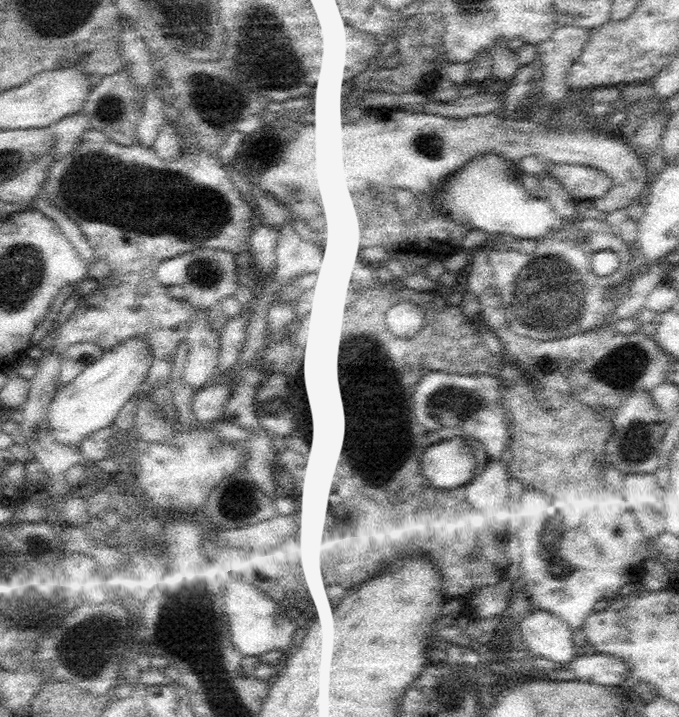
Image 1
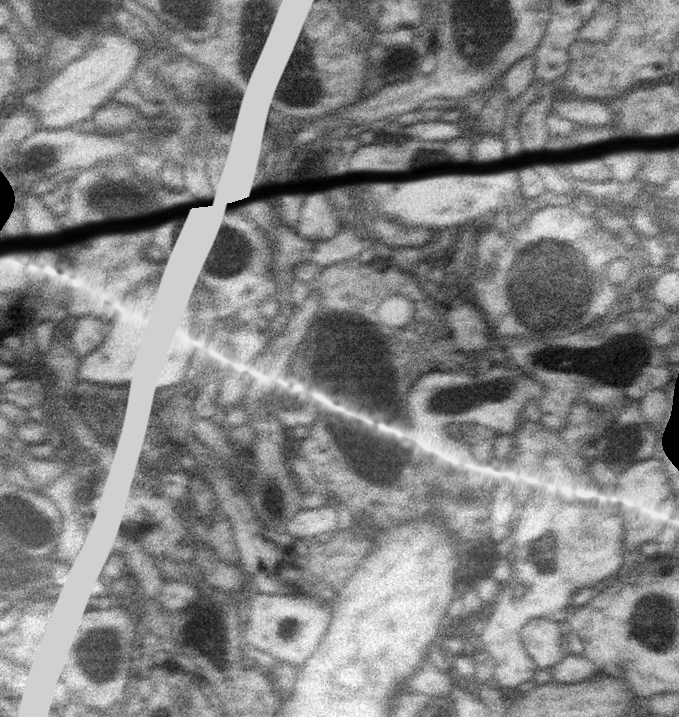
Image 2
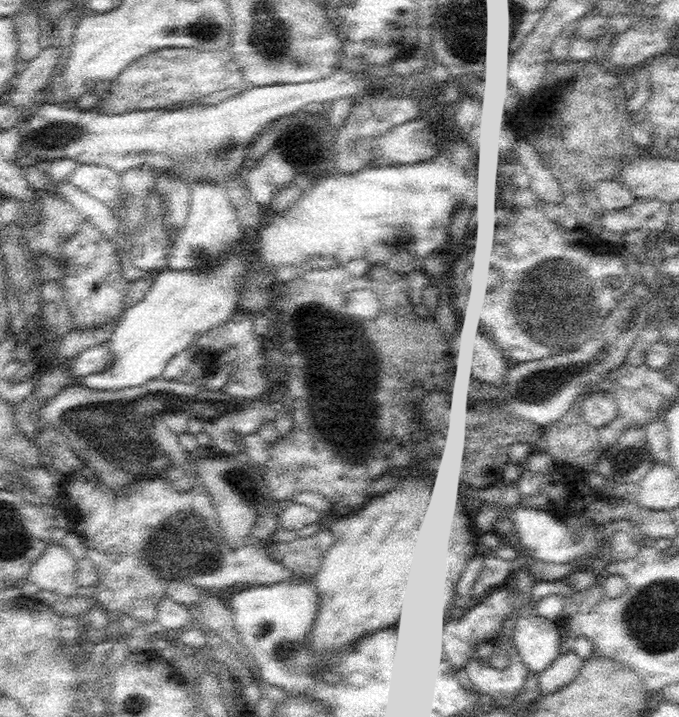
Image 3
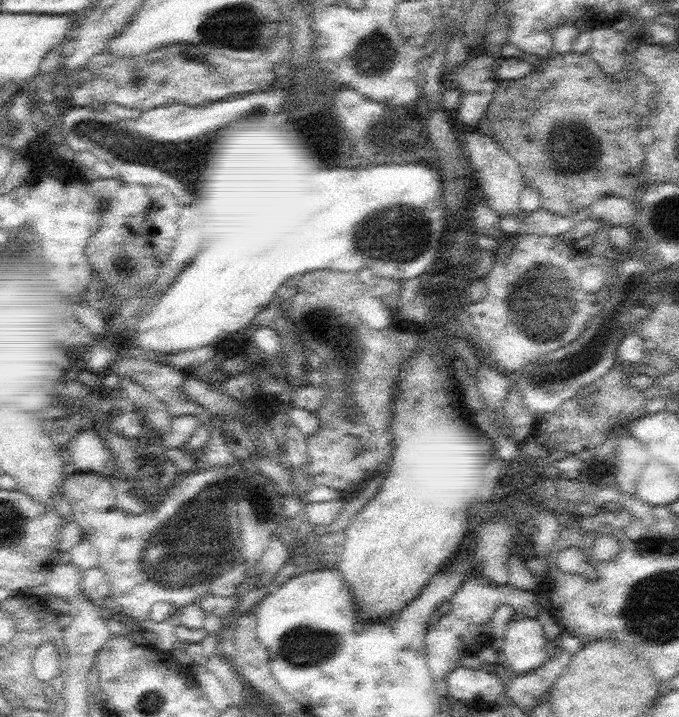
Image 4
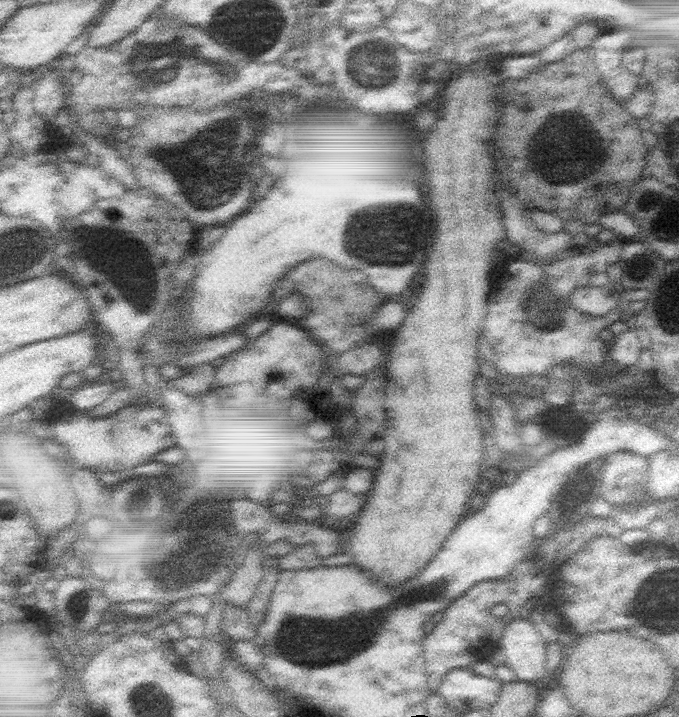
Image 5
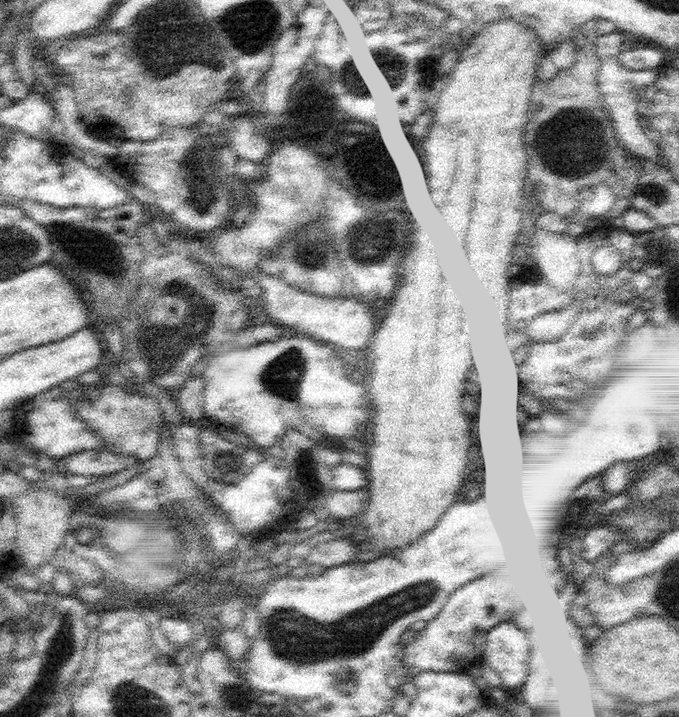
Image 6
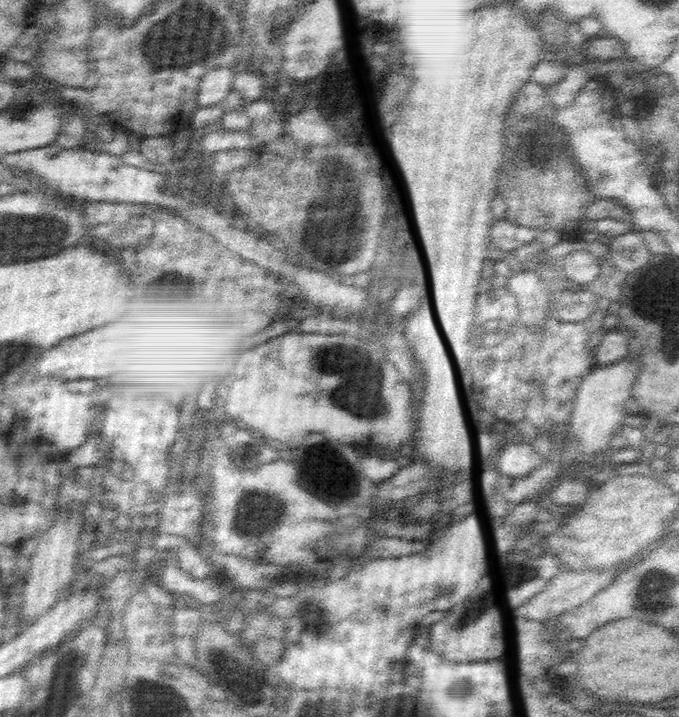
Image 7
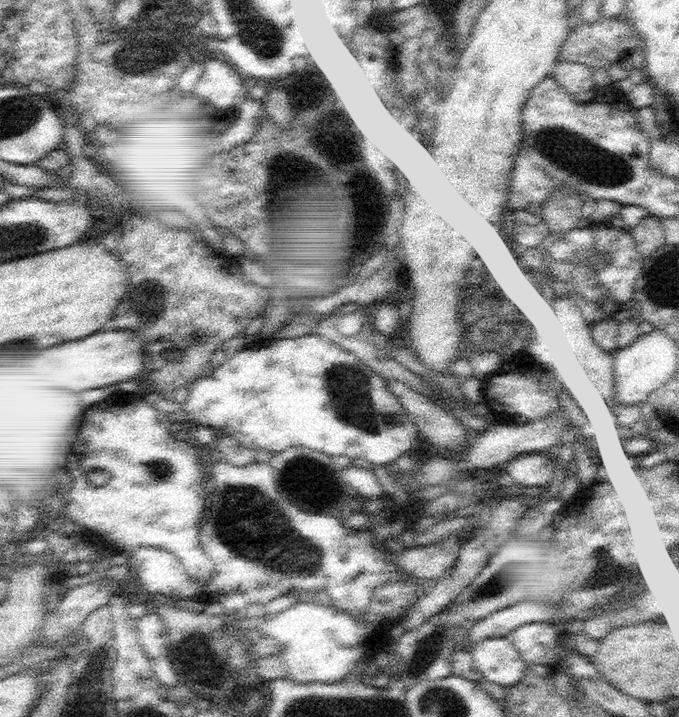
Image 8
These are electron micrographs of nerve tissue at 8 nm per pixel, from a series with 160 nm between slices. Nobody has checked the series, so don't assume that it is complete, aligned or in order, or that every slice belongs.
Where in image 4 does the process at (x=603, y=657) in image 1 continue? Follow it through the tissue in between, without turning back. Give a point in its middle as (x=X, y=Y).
(x=527, y=692)

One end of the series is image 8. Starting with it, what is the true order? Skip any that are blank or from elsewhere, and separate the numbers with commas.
8, 7, 6, 5, 4, 3, 2, 1

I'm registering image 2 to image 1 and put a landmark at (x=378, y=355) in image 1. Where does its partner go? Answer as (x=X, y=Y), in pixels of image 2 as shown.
(x=370, y=347)

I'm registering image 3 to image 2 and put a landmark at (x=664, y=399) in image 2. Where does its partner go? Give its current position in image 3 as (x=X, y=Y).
(x=674, y=409)

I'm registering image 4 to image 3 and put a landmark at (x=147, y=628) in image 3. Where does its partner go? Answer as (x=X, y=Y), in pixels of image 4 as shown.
(x=160, y=629)

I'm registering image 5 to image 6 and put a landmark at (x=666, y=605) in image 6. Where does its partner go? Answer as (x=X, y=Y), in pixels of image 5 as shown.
(x=650, y=610)

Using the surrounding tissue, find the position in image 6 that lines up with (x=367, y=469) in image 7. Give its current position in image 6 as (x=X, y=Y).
(x=341, y=476)

